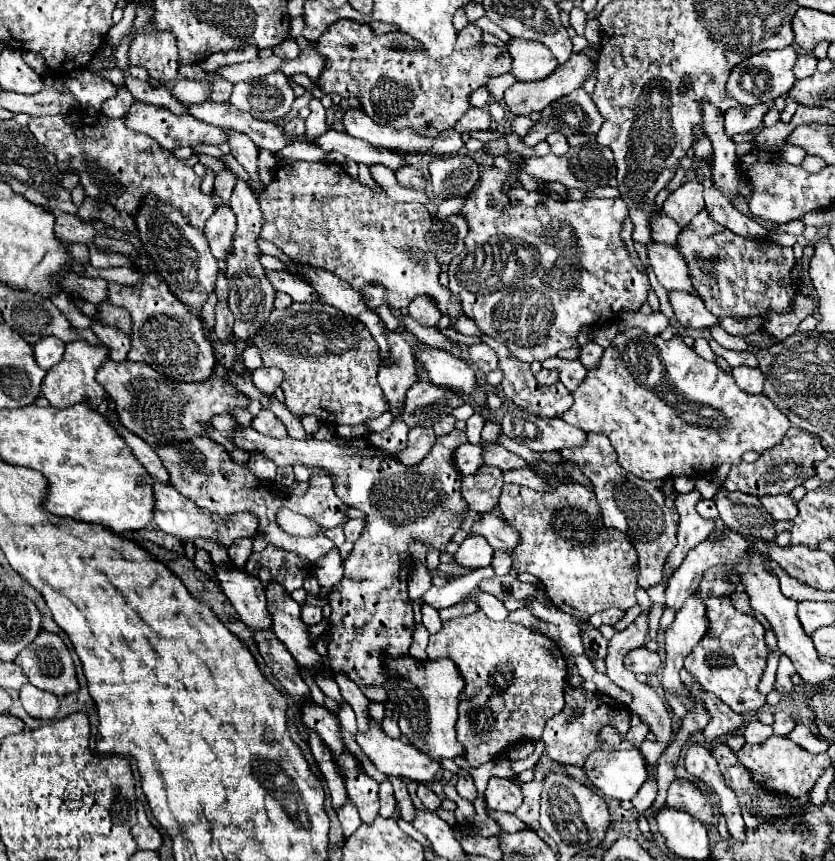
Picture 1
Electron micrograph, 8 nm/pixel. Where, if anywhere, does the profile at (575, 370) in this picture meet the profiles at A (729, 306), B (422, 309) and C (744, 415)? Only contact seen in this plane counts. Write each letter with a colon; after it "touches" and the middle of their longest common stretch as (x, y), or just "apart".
A: apart
B: apart
C: touches (580, 383)

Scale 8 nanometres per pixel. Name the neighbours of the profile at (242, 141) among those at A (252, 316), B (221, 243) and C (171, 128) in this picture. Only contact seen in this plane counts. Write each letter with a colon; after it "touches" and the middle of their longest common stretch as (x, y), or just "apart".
A: touches (252, 191)
B: apart
C: touches (227, 135)

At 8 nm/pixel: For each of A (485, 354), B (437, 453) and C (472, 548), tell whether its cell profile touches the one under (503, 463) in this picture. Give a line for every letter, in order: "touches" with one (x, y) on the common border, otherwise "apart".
A: apart
B: apart
C: apart

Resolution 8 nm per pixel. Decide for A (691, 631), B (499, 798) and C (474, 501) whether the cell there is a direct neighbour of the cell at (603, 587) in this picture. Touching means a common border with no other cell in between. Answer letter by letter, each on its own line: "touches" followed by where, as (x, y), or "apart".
A: apart
B: apart
C: touches (499, 496)

